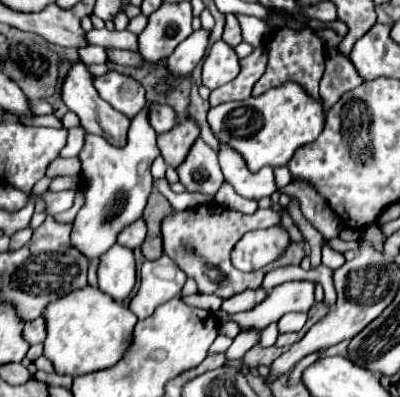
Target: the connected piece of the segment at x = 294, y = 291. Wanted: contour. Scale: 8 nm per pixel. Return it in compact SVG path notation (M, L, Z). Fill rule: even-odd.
M308 280L280 284L272 288L266 300L260 302L254 310L225 315L224 320L238 322L242 330L264 330L270 322L278 322L286 312L308 312L314 306L314 286L316 282Z

